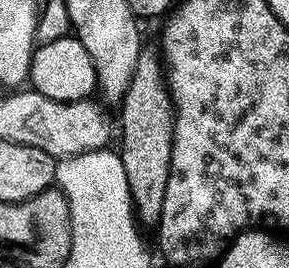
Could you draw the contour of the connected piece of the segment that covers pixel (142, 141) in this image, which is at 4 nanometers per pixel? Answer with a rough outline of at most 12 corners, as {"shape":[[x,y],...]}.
{"shape":[[156,46],[121,98],[119,154],[142,224],[161,219],[173,98]]}

